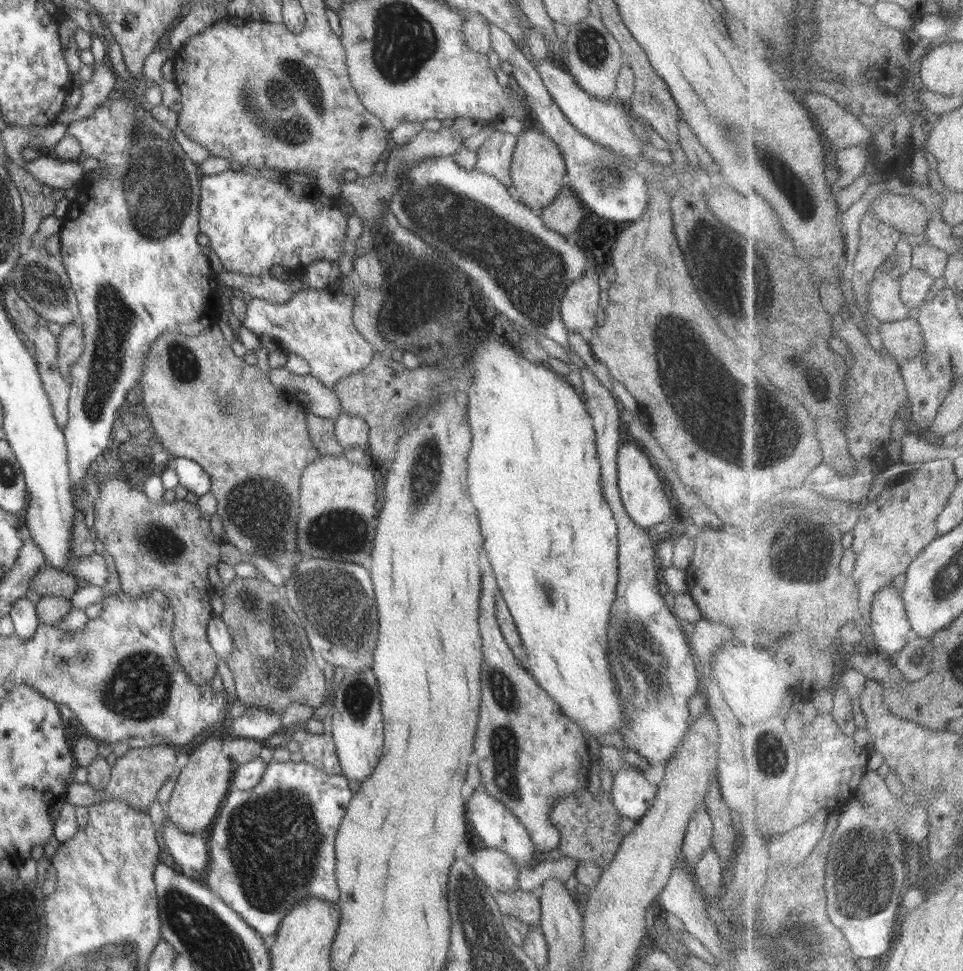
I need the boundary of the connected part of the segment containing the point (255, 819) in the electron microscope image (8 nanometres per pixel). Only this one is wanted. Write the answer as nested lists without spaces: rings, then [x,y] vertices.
[[[269,761],[265,766],[263,775],[259,783],[248,790],[231,789],[222,801],[221,808],[217,812],[217,818],[210,829],[205,834],[207,837],[207,847],[209,850],[209,861],[206,868],[206,885],[209,889],[222,899],[225,904],[236,912],[249,926],[252,926],[262,938],[276,936],[277,929],[280,928],[282,918],[302,900],[309,896],[315,896],[322,900],[329,900],[338,905],[340,898],[340,889],[338,888],[336,878],[336,857],[335,857],[335,838],[341,825],[344,815],[347,813],[347,807],[350,804],[354,792],[350,790],[350,784],[344,775],[331,775],[322,772],[315,766],[307,762],[300,761],[294,763]]]

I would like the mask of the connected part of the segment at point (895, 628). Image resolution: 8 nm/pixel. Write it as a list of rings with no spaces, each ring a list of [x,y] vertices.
[[[894,585],[882,588],[874,598],[872,630],[879,640],[880,653],[895,657],[903,652],[915,631],[903,593]]]

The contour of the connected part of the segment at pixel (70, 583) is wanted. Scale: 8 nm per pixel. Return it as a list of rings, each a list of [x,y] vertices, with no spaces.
[[[53,567],[40,569],[32,580],[29,592],[35,594],[34,598],[40,599],[46,594],[52,596],[71,597],[79,588],[78,578],[69,573],[60,573]]]

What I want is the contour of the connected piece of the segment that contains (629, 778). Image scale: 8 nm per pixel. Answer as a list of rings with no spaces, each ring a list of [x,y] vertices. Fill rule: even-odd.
[[[626,764],[613,774],[613,785],[608,795],[621,816],[637,822],[656,798],[657,787],[644,777],[641,770]]]

